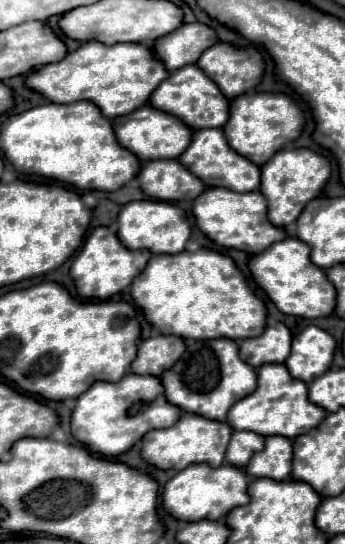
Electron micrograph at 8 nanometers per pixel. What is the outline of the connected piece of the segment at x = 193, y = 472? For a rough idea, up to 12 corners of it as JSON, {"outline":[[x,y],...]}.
{"outline":[[191,464],[163,488],[175,518],[221,520],[247,504],[243,468]]}

